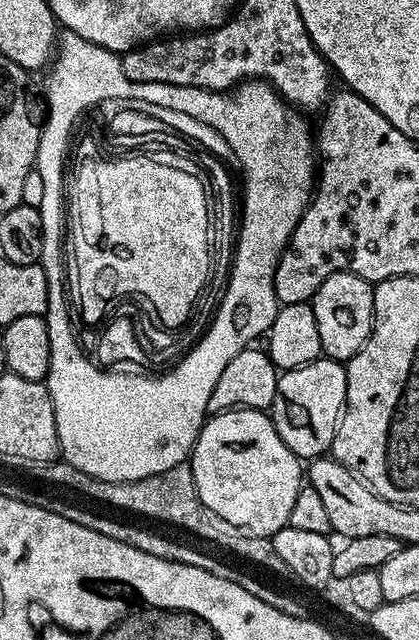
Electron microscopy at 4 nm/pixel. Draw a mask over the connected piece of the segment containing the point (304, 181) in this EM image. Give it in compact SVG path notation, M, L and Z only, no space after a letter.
M66 31L63 34L57 42L56 56L48 69L50 78L46 81L46 97L44 93L48 112L44 117L40 147L34 160L34 168L44 183L44 199L38 208L42 220L40 264L48 279L48 307L44 316L50 344L50 370L44 384L50 393L56 415L61 460L101 481L139 481L160 475L172 467L183 464L189 458L198 432L208 420L212 390L220 383L220 375L226 370L228 363L236 359L236 355L247 352L253 346L250 344L258 336L259 340L269 333L270 325L276 319L280 308L274 290L278 260L286 250L286 245L294 234L294 228L300 223L302 212L310 204L312 190L316 184L316 141L312 136L312 129L306 126L305 119L298 114L301 112L283 101L274 89L261 79L241 82L233 91L211 91L200 87L173 86L168 83L154 83L150 86L148 95L159 98L159 104L165 101L166 105L194 109L203 126L211 125L226 140L227 147L234 152L234 157L242 168L241 176L244 178L244 188L248 191L248 199L240 213L240 224L236 234L238 250L234 253L234 266L228 270L228 296L214 317L210 337L206 337L202 345L197 345L192 352L183 356L178 362L176 372L170 373L170 377L162 377L162 381L142 381L142 377L113 377L109 368L99 367L88 353L86 358L86 353L74 334L76 325L72 315L63 306L64 301L60 301L58 269L64 265L62 241L64 245L64 234L68 229L68 201L64 196L64 190L68 185L68 169L66 173L65 165L66 148L70 145L70 132L74 129L74 120L89 105L98 107L103 102L118 102L123 95L131 92L126 85L127 80L119 54L108 51L75 33Z

